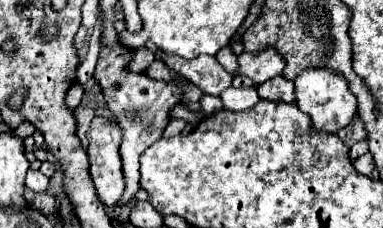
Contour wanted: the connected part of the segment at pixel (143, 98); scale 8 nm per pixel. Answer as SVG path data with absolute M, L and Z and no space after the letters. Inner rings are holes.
M103 47L99 61L97 61L97 69L95 69L95 79L107 99L107 105L123 129L121 159L123 159L123 173L125 173L127 189L116 205L127 203L139 191L139 157L149 145L153 145L161 137L161 133L169 121L169 109L173 105L177 105L179 97L181 97L181 85L163 83L163 81L149 79L147 75L131 73L131 71L127 71L127 61L129 61L129 55L123 49L105 49Z

